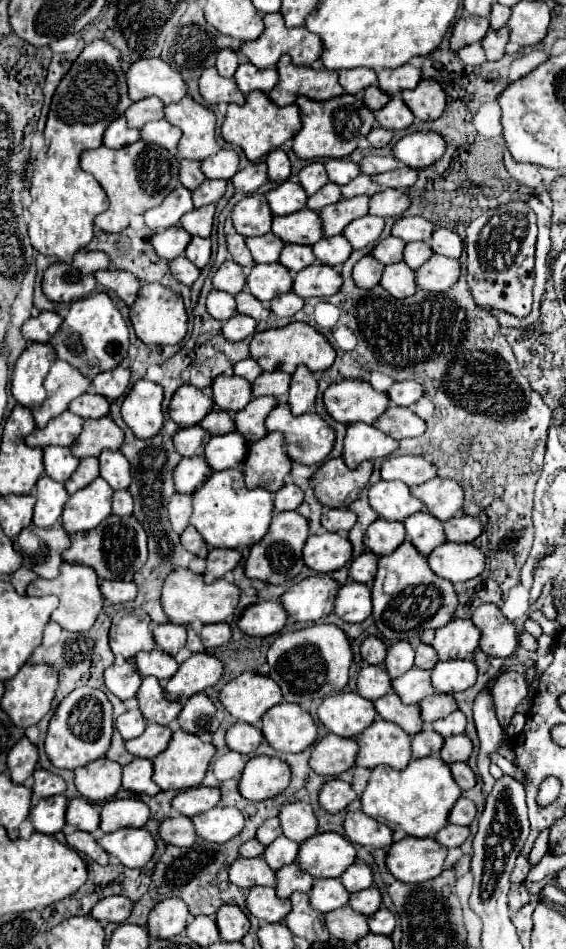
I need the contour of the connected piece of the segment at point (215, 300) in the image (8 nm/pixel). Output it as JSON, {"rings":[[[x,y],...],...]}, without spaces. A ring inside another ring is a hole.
{"rings":[[[211,290],[207,296],[207,312],[219,322],[227,322],[235,314],[233,296],[221,290]]]}

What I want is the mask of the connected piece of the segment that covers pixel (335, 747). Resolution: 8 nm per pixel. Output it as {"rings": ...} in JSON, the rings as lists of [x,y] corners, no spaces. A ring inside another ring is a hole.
{"rings":[[[327,734],[321,738],[309,758],[309,766],[319,776],[335,778],[341,772],[355,766],[357,758],[357,742],[351,738],[339,738],[333,734]]]}

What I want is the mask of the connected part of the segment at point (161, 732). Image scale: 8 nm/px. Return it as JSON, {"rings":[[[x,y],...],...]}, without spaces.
{"rings":[[[149,724],[141,736],[125,740],[125,750],[135,758],[153,760],[161,750],[167,748],[171,734],[173,732],[169,728],[161,728],[161,724]]]}

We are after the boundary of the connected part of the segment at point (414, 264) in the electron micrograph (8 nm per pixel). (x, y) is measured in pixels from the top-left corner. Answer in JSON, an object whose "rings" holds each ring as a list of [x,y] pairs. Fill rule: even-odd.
{"rings":[[[409,242],[409,244],[405,244],[403,262],[405,262],[411,270],[419,268],[425,260],[429,260],[429,256],[433,256],[433,250],[429,248],[427,242]]]}

